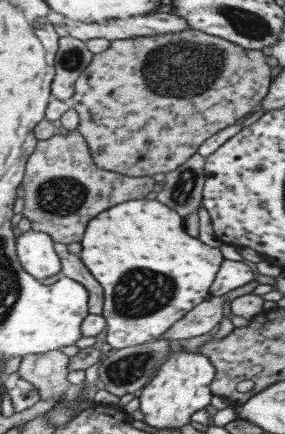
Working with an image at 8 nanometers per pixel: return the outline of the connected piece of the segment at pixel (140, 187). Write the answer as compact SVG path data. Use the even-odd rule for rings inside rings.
M75 130L68 134L54 134L36 142L25 164L23 176L22 216L30 222L30 230L46 232L54 242L71 244L81 240L87 222L99 212L125 202L129 198L145 198L153 190L149 176L125 176L100 169L93 164L84 138ZM93 200L93 202L91 202Z

